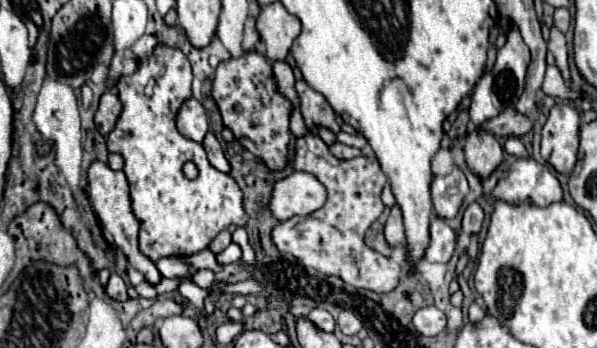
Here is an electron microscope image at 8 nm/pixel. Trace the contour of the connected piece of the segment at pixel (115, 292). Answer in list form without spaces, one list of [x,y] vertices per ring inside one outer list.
[[[118,273],[110,275],[110,281],[106,285],[106,293],[108,293],[108,297],[112,297],[116,301],[126,301],[128,299],[128,295],[126,295],[126,283],[124,283],[124,279]]]

